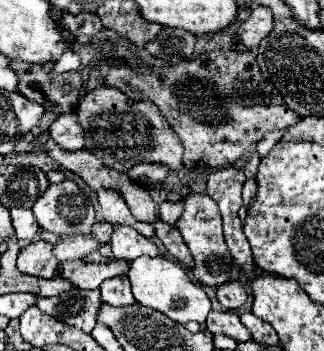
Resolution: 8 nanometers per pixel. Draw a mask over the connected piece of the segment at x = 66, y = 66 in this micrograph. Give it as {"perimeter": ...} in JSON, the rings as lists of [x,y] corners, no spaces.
{"perimeter":[[[74,50],[64,52],[64,54],[60,56],[60,60],[58,60],[58,62],[54,64],[54,68],[52,68],[52,72],[56,72],[56,74],[68,72],[68,70],[80,70],[80,56],[78,56],[78,52],[74,52]]]}

